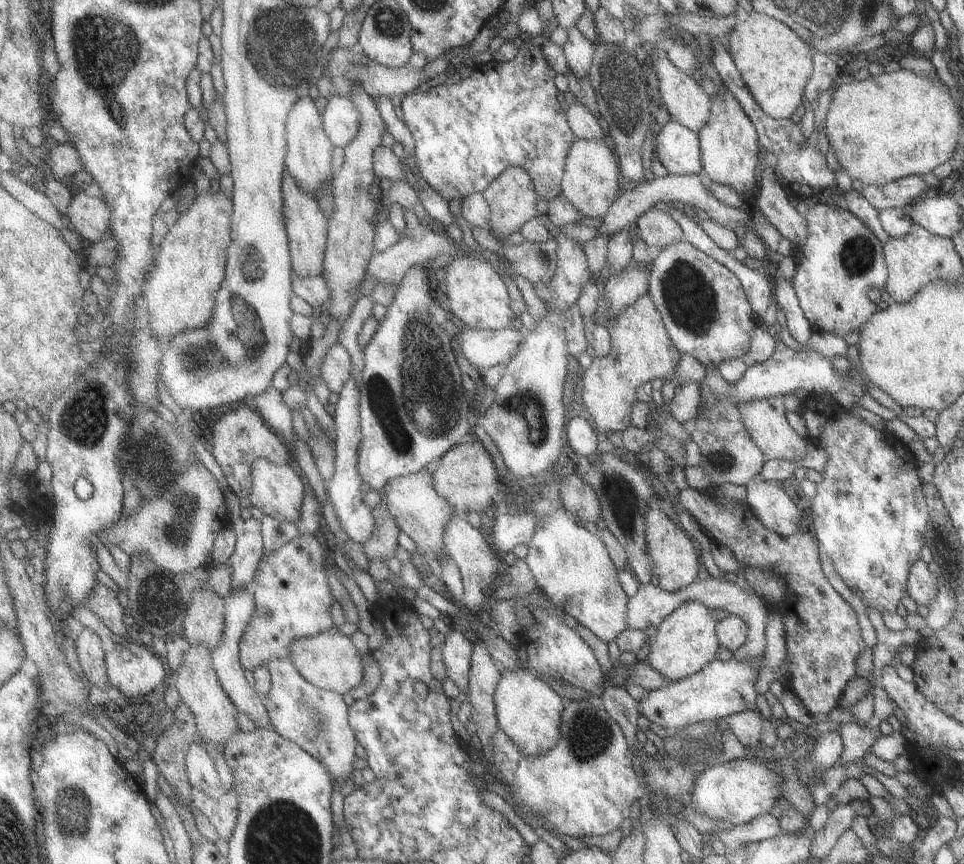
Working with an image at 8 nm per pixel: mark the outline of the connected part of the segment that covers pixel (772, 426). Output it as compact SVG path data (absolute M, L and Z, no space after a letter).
M775 395L774 397L750 400L749 402L738 404L736 407L747 436L761 451L765 461L769 459L783 459L797 463L807 452L807 440L801 439L787 423L782 403L783 396Z

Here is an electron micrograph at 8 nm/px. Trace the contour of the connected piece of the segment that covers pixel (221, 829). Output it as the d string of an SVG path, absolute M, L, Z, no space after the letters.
M231 788L220 799L211 798L207 793L194 789L192 810L200 810L215 825L219 836L229 842L240 817L240 794Z

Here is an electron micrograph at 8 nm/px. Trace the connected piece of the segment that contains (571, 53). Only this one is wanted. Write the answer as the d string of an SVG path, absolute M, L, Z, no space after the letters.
M574 26L565 29L565 43L562 51L568 64L568 70L573 77L582 79L588 76L588 68L593 54L591 44Z

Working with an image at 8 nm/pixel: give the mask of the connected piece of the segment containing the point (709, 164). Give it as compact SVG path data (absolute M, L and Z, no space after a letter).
M723 88L710 98L707 122L696 132L705 178L729 187L741 195L748 205L757 189L759 148L752 122L743 114L733 95Z

